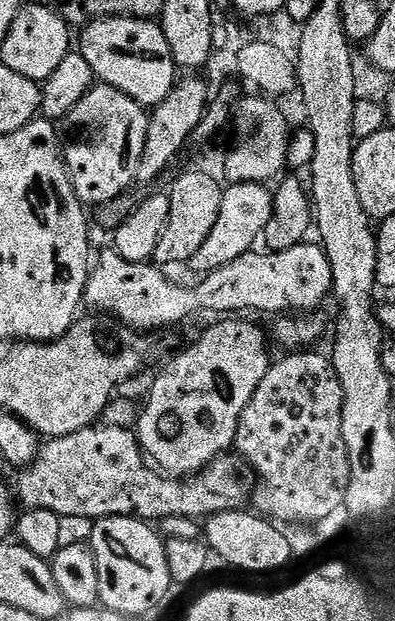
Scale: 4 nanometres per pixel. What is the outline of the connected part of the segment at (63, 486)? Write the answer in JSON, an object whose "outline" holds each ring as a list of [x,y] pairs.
{"outline":[[[95,424],[80,432],[72,432],[68,436],[43,441],[32,464],[21,467],[17,474],[16,498],[21,505],[23,502],[26,510],[51,510],[61,518],[80,517],[83,520],[100,518],[161,520],[170,516],[202,520],[225,510],[243,509],[253,499],[256,485],[249,462],[237,452],[216,456],[201,472],[183,477],[181,480],[167,476],[148,464],[133,429],[125,430],[119,426],[105,424]]]}

